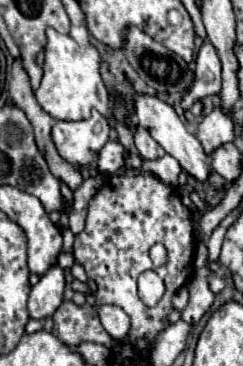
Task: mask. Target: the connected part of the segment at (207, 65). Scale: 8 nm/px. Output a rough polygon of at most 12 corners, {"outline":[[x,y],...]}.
{"outline":[[205,41],[195,57],[195,83],[181,101],[221,93],[221,59]]}

